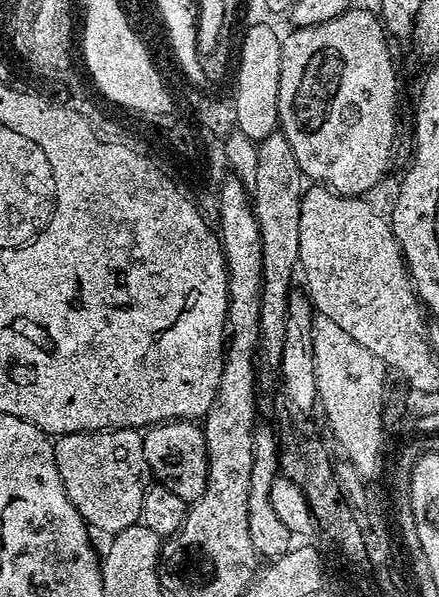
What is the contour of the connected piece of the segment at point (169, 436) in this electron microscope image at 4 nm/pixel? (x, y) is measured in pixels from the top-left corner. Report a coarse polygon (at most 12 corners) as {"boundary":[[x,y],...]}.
{"boundary":[[197,422],[147,427],[144,461],[176,497],[206,491],[208,453]]}

